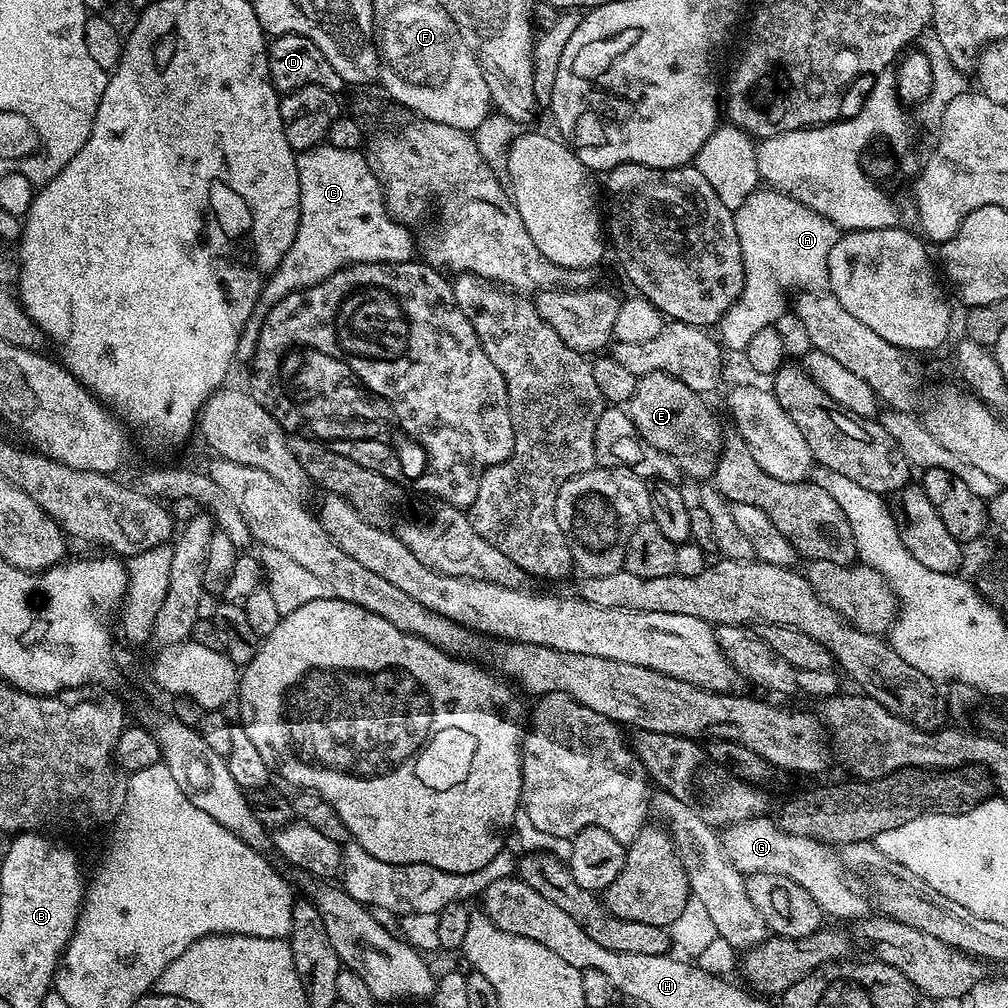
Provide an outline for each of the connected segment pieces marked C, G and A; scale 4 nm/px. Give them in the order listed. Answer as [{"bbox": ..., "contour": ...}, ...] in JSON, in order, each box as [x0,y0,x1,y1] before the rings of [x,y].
[{"bbox":[260,142,414,305],"contour":[[[325,142],[318,148],[311,148],[296,157],[298,166],[298,186],[300,187],[300,221],[294,234],[290,250],[271,276],[267,277],[260,299],[265,305],[277,304],[291,292],[309,288],[322,282],[330,274],[348,264],[373,264],[374,262],[398,262],[411,260],[414,253],[414,240],[405,225],[392,219],[384,204],[384,189],[378,178],[370,170],[368,157],[360,150],[338,150]]]},{"bbox":[723,814,869,922],"contour":[[[768,814],[751,816],[749,820],[729,824],[723,829],[724,850],[739,872],[778,874],[790,878],[790,882],[798,882],[798,886],[802,886],[802,890],[806,890],[806,894],[810,894],[810,898],[818,902],[825,917],[837,916],[840,920],[855,922],[869,915],[869,897],[852,885],[853,877],[844,869],[844,864],[835,851],[819,840],[811,840],[808,836],[794,836],[782,830],[779,823],[770,817]]]},{"bbox":[718,186,842,354],"contour":[[[767,186],[756,188],[734,215],[744,259],[744,289],[721,318],[718,340],[729,353],[740,354],[753,341],[754,334],[777,323],[776,316],[784,312],[784,288],[796,288],[801,293],[822,292],[829,287],[827,258],[842,232],[802,201]]]}]

